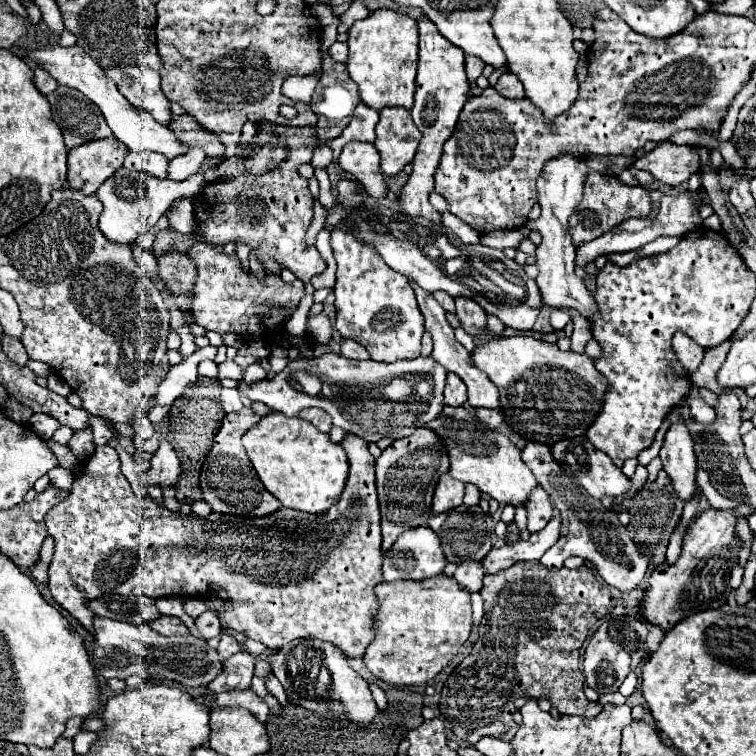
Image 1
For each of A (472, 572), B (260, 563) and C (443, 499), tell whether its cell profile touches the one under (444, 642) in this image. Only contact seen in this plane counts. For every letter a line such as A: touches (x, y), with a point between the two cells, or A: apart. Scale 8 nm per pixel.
A: touches (462, 585)
B: touches (373, 618)
C: apart

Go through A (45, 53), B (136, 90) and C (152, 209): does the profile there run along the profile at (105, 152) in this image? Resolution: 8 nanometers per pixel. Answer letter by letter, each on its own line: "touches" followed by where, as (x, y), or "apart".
A: touches (121, 142)
B: apart
C: touches (107, 178)

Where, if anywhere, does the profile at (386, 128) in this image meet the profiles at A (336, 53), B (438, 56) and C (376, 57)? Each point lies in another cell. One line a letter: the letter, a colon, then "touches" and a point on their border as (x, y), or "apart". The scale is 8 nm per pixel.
A: apart
B: touches (419, 130)
C: touches (395, 106)

